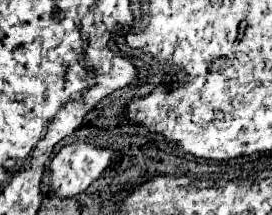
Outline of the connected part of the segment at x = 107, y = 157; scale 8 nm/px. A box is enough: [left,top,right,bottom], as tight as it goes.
[51,139,117,199]

